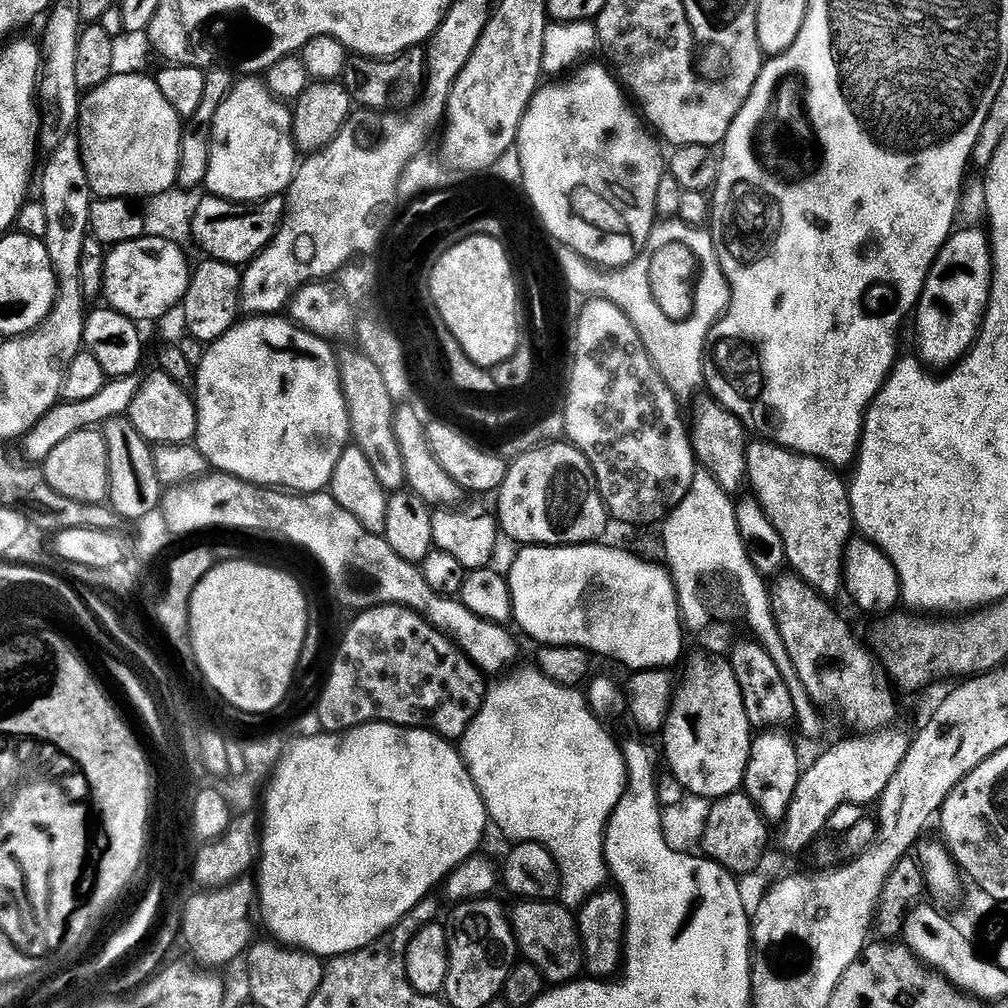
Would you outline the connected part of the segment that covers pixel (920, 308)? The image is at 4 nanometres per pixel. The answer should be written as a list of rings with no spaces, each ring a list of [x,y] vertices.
[[[981,228],[953,231],[944,244],[944,249],[933,262],[924,283],[924,293],[921,294],[920,302],[914,309],[916,344],[920,347],[919,359],[936,370],[951,369],[953,365],[963,360],[982,331],[984,313],[988,310],[988,295],[992,292],[992,245],[989,233]]]

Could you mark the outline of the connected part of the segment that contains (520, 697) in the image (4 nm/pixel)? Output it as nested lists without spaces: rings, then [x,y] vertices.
[[[536,666],[519,668],[517,667],[515,671],[508,674],[513,674],[513,676],[505,675],[503,678],[500,678],[505,678],[505,680],[498,681],[493,688],[491,685],[485,691],[482,710],[478,710],[474,722],[470,722],[466,734],[460,737],[458,741],[460,756],[464,759],[465,764],[468,765],[470,778],[486,806],[489,821],[494,825],[494,828],[497,828],[506,839],[512,840],[511,842],[543,844],[549,854],[556,859],[556,865],[560,871],[559,903],[563,904],[565,908],[576,910],[585,904],[596,892],[603,889],[610,880],[608,863],[604,860],[604,827],[607,826],[610,814],[614,810],[614,806],[618,806],[618,802],[624,793],[624,787],[628,784],[628,773],[624,771],[624,753],[618,740],[616,744],[615,738],[604,729],[605,725],[602,721],[592,713],[591,708],[588,706],[588,697],[583,691],[552,681],[544,676]]]

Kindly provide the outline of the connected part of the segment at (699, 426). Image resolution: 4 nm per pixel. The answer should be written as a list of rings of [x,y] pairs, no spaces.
[[[701,395],[696,402],[692,408],[692,420],[690,416],[690,435],[697,465],[708,471],[724,492],[736,494],[748,484],[748,432],[740,421],[741,417],[721,406],[711,395]]]

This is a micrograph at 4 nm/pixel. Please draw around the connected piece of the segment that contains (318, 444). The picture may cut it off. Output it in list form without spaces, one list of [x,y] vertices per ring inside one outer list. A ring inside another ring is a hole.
[[[264,315],[244,318],[232,325],[224,336],[207,345],[202,362],[195,369],[194,399],[196,402],[196,449],[206,458],[208,464],[219,472],[238,477],[256,487],[291,491],[301,495],[315,495],[325,491],[332,481],[334,466],[350,444],[349,414],[341,382],[339,380],[337,355],[327,339],[320,339],[304,331],[299,324],[283,315]]]

